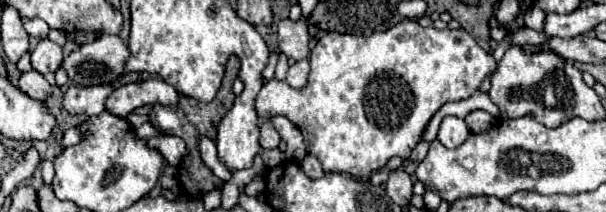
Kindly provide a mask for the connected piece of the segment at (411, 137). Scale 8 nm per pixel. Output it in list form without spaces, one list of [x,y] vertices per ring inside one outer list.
[[[402,20],[402,24],[370,36],[328,32],[310,54],[306,88],[294,90],[286,82],[272,78],[256,96],[256,114],[266,120],[274,114],[282,114],[294,122],[304,136],[308,154],[314,154],[326,172],[346,172],[356,178],[368,178],[396,156],[396,148],[414,148],[440,106],[470,98],[496,68],[498,62],[492,52],[478,46],[478,42],[462,30],[422,28],[414,20]]]

